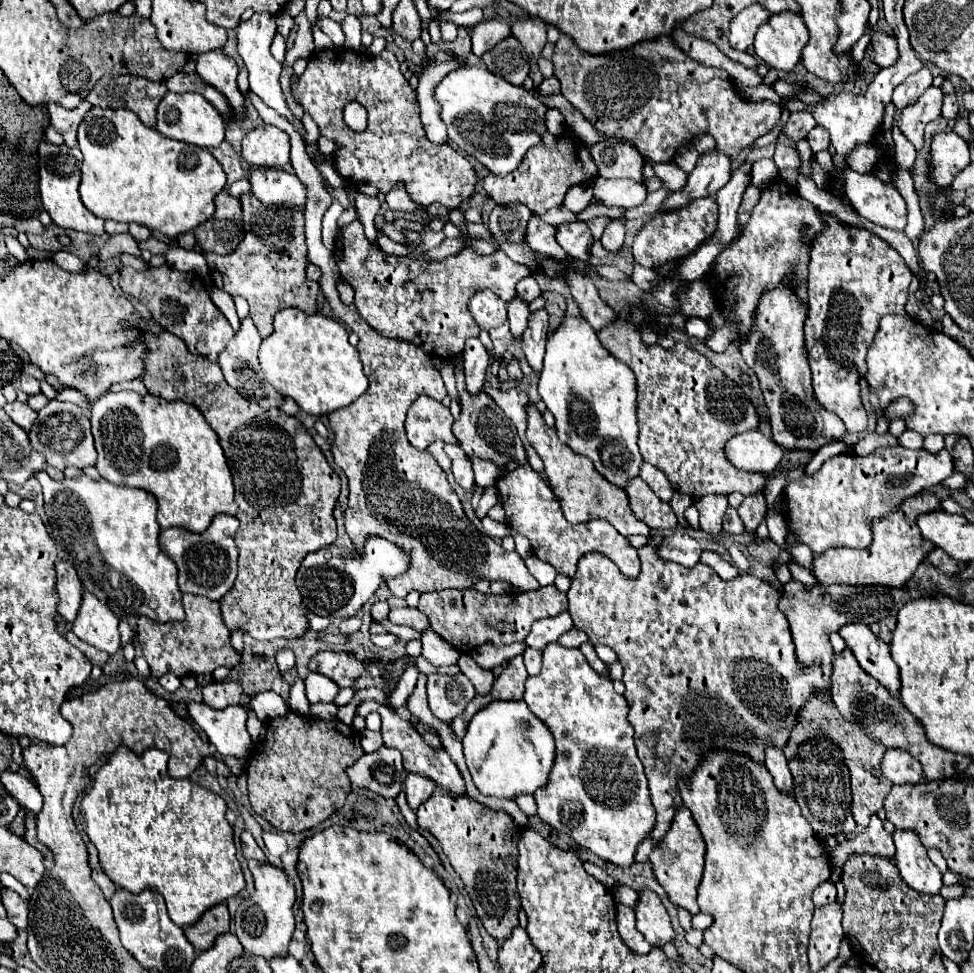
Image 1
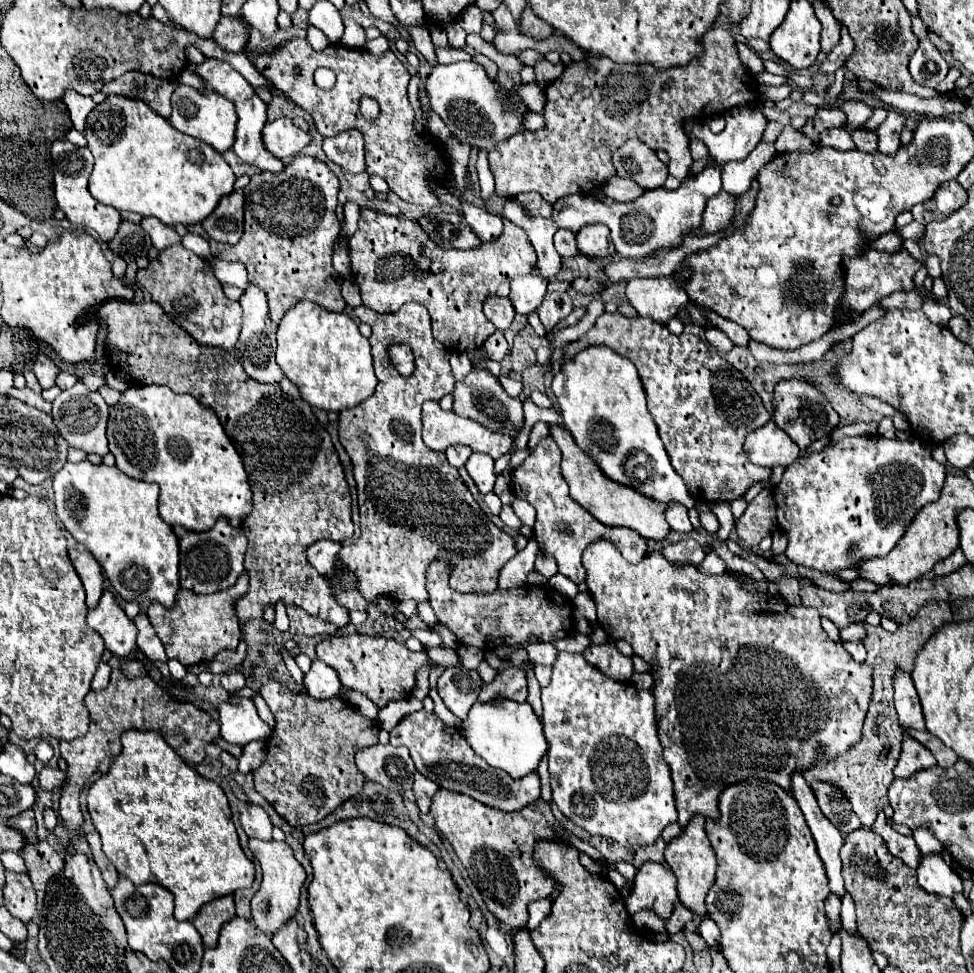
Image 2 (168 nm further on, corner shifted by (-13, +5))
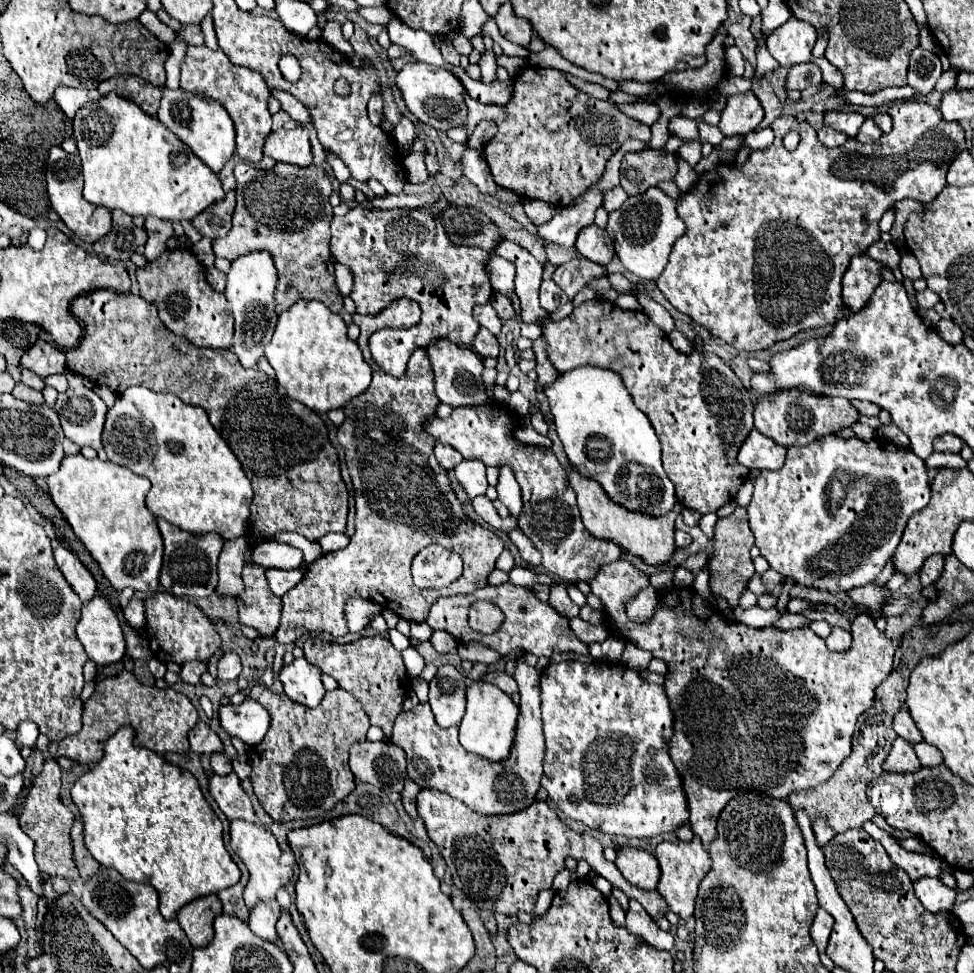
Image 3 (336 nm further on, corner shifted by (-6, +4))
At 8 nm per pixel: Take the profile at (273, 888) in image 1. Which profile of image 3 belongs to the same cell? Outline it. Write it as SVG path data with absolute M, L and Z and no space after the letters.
M240 819L232 821L230 823L230 847L244 861L244 865L250 871L250 881L244 889L244 901L246 901L248 909L252 909L252 905L256 905L256 901L276 899L278 889L282 889L292 879L292 867L284 867L280 863L282 851L278 847L276 837L268 829L262 829L254 823L240 821Z

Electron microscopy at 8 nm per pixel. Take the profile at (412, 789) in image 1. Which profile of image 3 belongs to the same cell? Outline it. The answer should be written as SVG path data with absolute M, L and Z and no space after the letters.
M406 779L406 783L404 783L404 791L402 791L402 803L404 803L406 813L408 813L412 819L418 819L418 811L416 811L416 797L418 797L420 791L422 791L420 785L416 785L416 783L412 783L410 779Z

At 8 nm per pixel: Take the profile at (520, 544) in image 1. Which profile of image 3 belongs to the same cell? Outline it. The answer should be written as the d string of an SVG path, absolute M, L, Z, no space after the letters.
M500 465L498 469L500 469L500 479L498 479L498 485L496 485L498 499L508 507L510 515L518 517L522 513L522 507L524 507L520 487L518 487L518 483L516 483L508 465Z

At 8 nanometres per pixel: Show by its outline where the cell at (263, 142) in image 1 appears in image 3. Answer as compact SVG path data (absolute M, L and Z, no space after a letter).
M296 127L292 131L286 131L286 129L272 131L264 139L264 155L272 157L280 163L310 165L312 151L310 151L308 133L302 127Z

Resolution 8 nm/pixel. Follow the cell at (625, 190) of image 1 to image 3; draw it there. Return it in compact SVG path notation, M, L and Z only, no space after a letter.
M614 187L614 189L608 191L606 197L604 197L604 209L606 209L606 211L614 211L614 209L618 209L626 199L628 199L628 193L624 193L624 189L620 189L620 187Z

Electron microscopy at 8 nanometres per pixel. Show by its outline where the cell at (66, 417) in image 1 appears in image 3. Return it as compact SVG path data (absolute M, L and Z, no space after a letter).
M66 371L66 379L68 379L68 389L64 393L58 395L56 399L56 413L60 417L60 423L62 423L62 429L64 429L64 435L76 443L78 447L92 447L96 451L102 449L102 427L104 427L104 417L106 417L106 411L108 407L104 405L104 401L92 391L88 389L84 383L82 383L82 377L78 377L76 373L72 371Z

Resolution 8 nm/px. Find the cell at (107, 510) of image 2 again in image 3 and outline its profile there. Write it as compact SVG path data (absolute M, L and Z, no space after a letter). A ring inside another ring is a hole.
M68 455L62 459L60 471L46 477L46 483L54 505L116 591L126 587L140 593L158 591L164 545L156 517L146 507L150 489L148 479L138 477L120 465L112 465L110 461ZM134 479L138 479L138 485Z

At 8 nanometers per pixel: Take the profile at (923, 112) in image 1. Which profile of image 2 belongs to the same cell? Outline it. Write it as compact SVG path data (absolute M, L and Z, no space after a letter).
M889 110L887 118L879 124L879 128L875 130L877 134L877 148L883 154L895 154L897 146L899 146L899 132L905 126L905 120L899 112Z

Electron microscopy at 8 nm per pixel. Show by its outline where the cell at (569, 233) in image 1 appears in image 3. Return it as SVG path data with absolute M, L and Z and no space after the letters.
M588 225L578 233L576 249L582 257L586 257L594 263L600 263L600 265L608 265L614 255L612 239L598 225Z

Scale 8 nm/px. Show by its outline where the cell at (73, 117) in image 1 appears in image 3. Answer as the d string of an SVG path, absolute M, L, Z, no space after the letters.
M56 87L54 99L60 105L60 109L66 113L68 119L72 119L76 111L90 101L86 89L74 89L74 87Z

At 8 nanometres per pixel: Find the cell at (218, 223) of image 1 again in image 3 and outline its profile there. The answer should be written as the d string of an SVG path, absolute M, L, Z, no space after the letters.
M234 191L226 193L226 197L222 201L216 201L214 205L210 205L206 211L202 211L192 225L210 239L218 239L218 237L226 237L228 231L232 229L232 213L234 213L234 205L236 205L236 195Z

